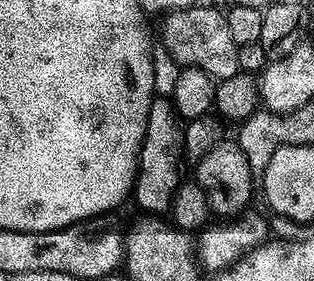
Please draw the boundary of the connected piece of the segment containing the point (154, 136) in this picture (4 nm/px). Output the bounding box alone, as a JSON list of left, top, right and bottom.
[133,98,181,214]

